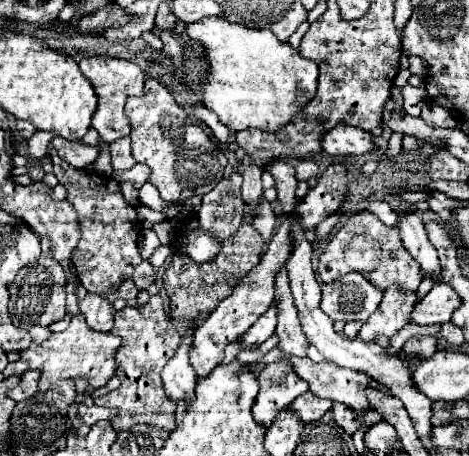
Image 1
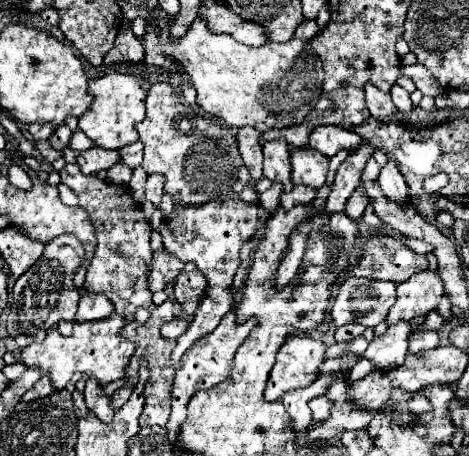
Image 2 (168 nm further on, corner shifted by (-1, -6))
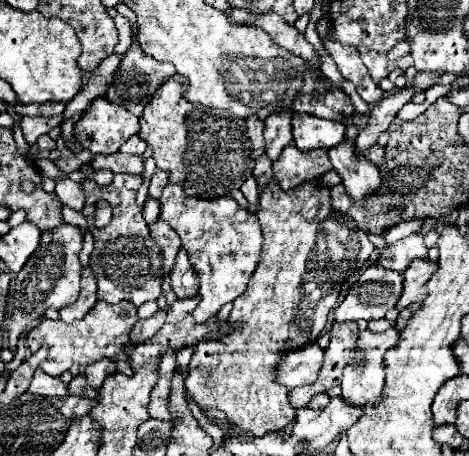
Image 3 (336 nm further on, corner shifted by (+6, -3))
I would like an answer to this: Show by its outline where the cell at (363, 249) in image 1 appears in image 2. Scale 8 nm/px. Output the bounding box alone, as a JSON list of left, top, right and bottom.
[349,234,427,282]

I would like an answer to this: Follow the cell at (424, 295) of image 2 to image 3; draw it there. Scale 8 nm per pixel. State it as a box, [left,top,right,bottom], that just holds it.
[396,259,436,309]

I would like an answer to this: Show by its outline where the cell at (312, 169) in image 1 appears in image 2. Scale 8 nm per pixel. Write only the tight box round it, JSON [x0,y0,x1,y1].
[291,148,329,188]

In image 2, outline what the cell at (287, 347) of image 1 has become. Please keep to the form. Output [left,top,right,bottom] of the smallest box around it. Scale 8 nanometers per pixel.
[265,336,327,402]

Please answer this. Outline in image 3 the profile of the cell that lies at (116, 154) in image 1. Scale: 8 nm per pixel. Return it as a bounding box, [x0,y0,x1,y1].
[120,137,146,155]

